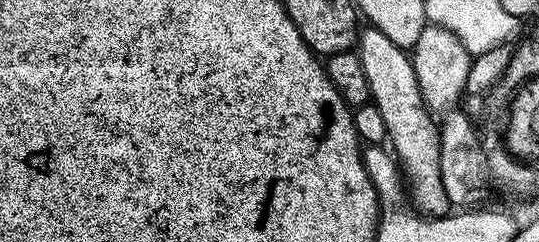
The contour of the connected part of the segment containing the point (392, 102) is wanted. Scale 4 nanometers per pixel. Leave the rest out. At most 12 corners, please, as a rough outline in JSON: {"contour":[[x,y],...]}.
{"contour":[[360,30],[372,104],[386,124],[412,208],[451,204],[440,128],[410,54]]}

